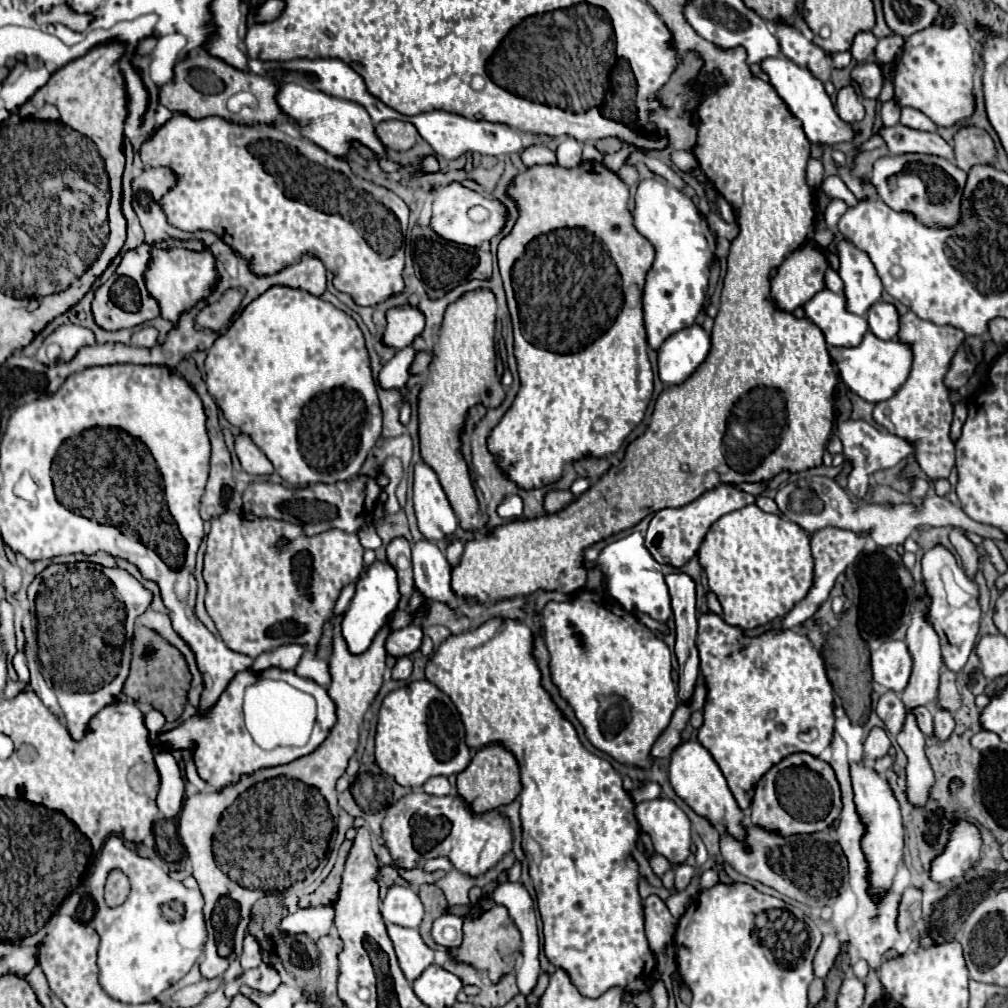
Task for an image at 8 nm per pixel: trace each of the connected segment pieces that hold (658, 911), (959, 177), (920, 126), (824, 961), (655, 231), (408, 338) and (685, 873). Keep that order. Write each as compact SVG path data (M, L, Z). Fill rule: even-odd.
M649 896L643 906L645 914L645 934L649 940L649 950L653 954L663 952L665 944L673 940L673 930L677 926L677 918L673 918L665 906L665 902L657 896Z
M901 154L879 158L873 166L871 184L889 208L909 210L927 226L953 226L959 218L959 202L965 178L967 174L945 158L929 154Z
M903 108L901 110L901 124L915 128L915 130L925 130L925 132L935 132L937 126L919 110L915 108Z
M825 936L819 950L817 950L817 958L813 962L813 968L815 968L815 976L819 978L825 978L829 974L829 970L833 968L839 952L841 952L843 944L837 936Z
M657 180L639 182L633 224L655 248L655 260L643 290L643 314L649 346L657 350L673 332L693 326L703 310L709 288L709 264L715 256L715 234L689 196Z
M403 306L403 308L391 308L387 312L387 326L383 330L383 344L391 346L395 350L401 350L409 346L425 326L425 318L417 308Z
M679 864L675 868L675 890L685 890L689 886L689 882L695 876L695 868L687 866L687 864Z

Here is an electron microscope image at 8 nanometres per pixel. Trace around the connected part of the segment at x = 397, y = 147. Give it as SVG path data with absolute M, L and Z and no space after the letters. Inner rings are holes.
M389 120L389 122L379 122L375 124L377 138L383 142L385 148L395 150L395 152L407 152L409 148L415 146L419 132L411 122L401 122L401 120Z

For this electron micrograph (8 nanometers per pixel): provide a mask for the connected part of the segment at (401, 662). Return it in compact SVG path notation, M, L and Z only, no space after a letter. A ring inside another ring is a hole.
M407 656L399 658L397 664L395 664L395 668L393 668L393 678L395 678L395 680L405 680L405 678L409 678L409 676L411 676L411 668L413 668L413 662L411 662Z

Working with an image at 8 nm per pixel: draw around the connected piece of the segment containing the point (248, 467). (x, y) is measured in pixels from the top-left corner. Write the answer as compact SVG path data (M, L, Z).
M239 434L235 438L235 452L245 472L249 474L273 474L273 464L269 458L255 446L255 442L247 434Z

